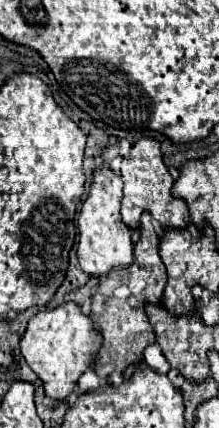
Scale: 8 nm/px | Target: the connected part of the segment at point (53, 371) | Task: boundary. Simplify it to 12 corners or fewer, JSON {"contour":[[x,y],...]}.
{"contour":[[78,304],[28,320],[20,350],[50,398],[66,398],[102,334]]}

